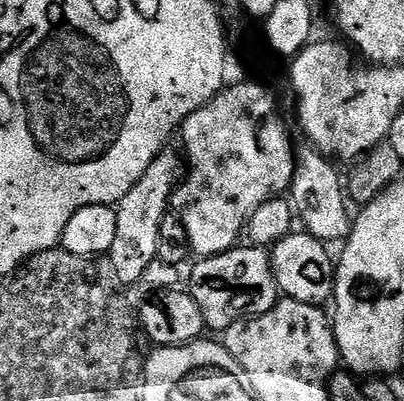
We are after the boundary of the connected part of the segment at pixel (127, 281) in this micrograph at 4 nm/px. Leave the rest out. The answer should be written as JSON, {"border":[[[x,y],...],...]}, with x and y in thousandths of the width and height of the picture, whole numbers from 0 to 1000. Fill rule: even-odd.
{"border":[[[403,377],[354,426],[354,446],[314,476],[304,499],[290,504],[290,554],[285,556],[285,606],[275,606],[275,626],[265,636],[270,663],[292,713],[329,711],[391,648],[396,616],[396,559],[403,541],[421,529],[428,476],[443,459],[453,431],[453,401],[421,377]]]}

